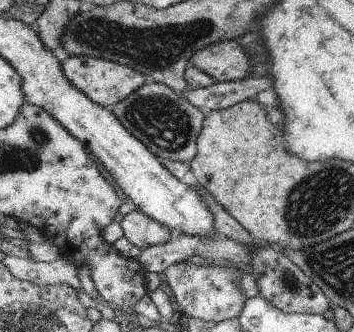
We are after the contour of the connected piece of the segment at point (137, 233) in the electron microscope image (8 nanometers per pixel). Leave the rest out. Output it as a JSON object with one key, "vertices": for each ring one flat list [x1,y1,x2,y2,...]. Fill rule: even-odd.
{"vertices":[[140,210,128,212,120,220,120,226,122,226,124,238,140,250,144,250,148,246,158,246,158,244,164,244,170,240,170,232,168,232,170,228,152,220,150,216,146,216]]}

